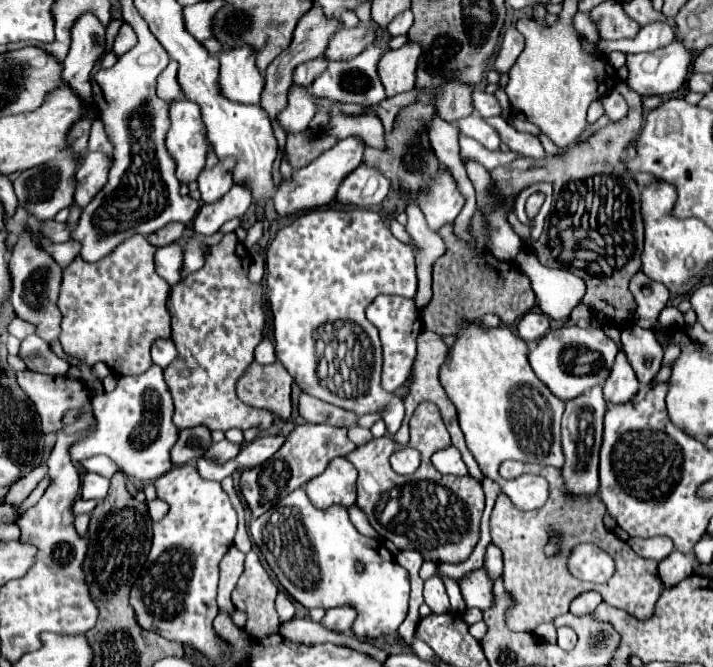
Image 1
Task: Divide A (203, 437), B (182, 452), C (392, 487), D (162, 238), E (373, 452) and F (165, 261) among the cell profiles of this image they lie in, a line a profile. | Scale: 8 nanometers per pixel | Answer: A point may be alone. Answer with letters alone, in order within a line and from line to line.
A B
C E
D
F

